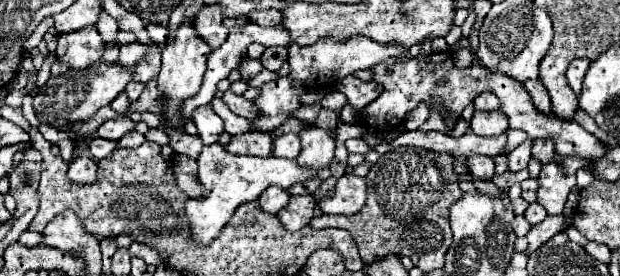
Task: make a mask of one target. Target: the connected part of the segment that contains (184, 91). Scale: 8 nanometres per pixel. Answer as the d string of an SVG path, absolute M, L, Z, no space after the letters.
M194 19L182 21L178 31L174 35L170 35L168 43L162 49L162 67L158 73L158 87L166 95L164 97L166 99L164 119L178 119L178 103L198 91L198 87L202 83L202 75L206 71L206 59L208 59L210 51L212 49L208 47L208 43L204 43L204 39L196 33Z

